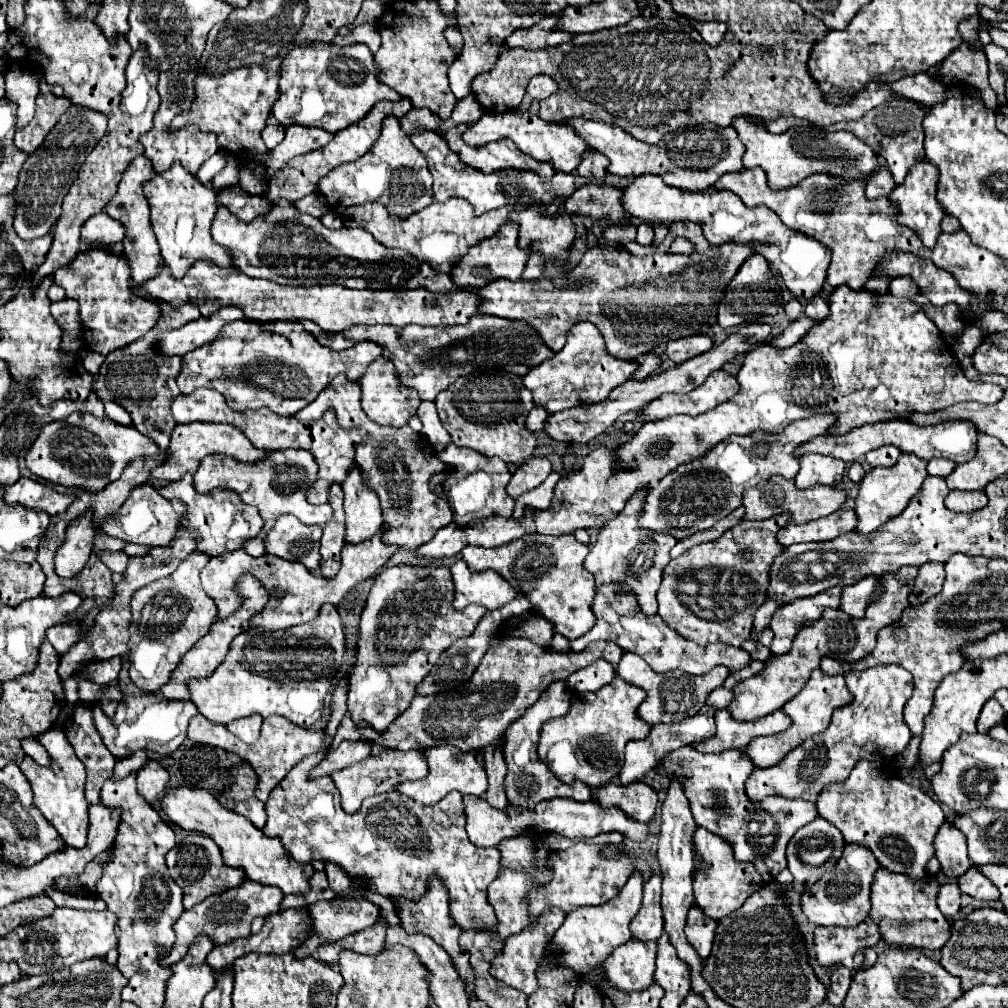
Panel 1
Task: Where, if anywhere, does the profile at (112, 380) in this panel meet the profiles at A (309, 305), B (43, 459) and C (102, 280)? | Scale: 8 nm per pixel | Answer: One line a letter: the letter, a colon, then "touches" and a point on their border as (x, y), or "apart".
A: touches (159, 299)
B: touches (148, 437)
C: touches (149, 331)

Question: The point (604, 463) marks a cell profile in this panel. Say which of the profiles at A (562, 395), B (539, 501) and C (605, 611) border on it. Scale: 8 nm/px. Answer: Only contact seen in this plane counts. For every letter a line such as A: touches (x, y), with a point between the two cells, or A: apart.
A: apart
B: touches (552, 496)
C: apart

